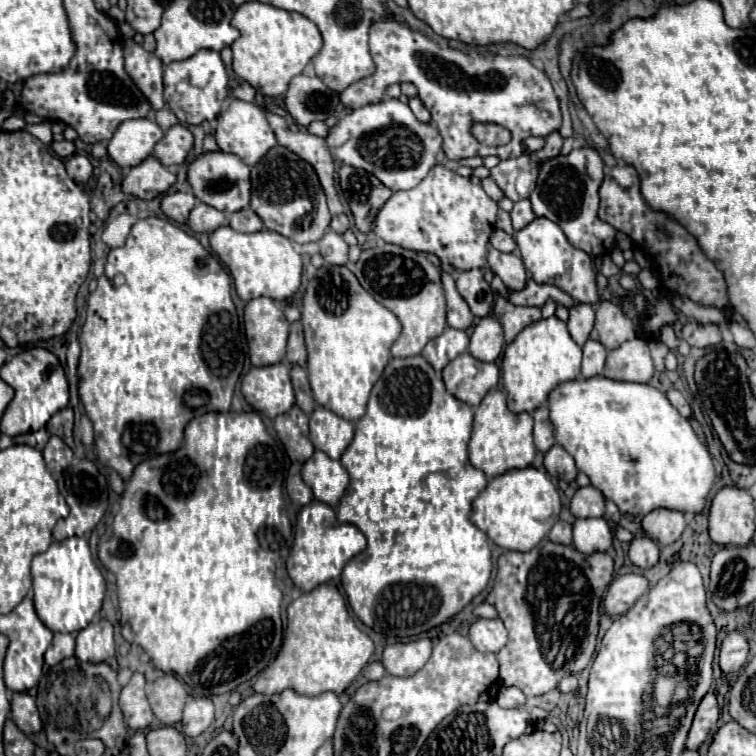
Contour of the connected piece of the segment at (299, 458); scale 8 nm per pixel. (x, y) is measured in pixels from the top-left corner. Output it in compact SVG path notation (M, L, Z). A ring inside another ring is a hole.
M292 407L288 413L282 413L274 419L274 429L294 463L306 463L312 453L314 445L310 443L310 429L308 429L308 415L300 407Z

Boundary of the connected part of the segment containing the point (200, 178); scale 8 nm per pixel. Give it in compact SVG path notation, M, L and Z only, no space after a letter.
M204 153L200 155L192 165L190 165L190 171L188 171L188 183L194 191L194 195L206 203L206 205L212 205L214 209L218 211L230 211L230 213L236 213L236 211L242 211L244 207L248 207L248 199L250 199L250 189L252 189L252 183L250 183L250 167L246 163L242 163L236 155L230 155L230 153Z

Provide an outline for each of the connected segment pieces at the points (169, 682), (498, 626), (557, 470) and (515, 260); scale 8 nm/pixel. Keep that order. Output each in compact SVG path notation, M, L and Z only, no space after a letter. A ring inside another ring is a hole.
M172 673L158 677L148 695L156 719L160 719L164 725L176 725L182 719L188 697L190 695L186 693L184 683Z
M478 619L470 625L468 637L478 651L498 653L508 639L508 631L500 619Z
M554 445L546 455L544 455L544 467L552 477L564 479L566 483L572 483L578 475L576 463L574 459L568 455L568 451L564 451L564 447Z
M494 247L488 249L488 267L504 281L510 291L522 291L528 283L526 269L518 255L514 253L500 253Z

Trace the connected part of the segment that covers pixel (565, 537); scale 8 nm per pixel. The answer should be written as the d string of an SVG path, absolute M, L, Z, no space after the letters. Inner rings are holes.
M556 521L548 539L552 543L560 543L560 545L572 545L572 525L570 523L564 523L564 521Z

